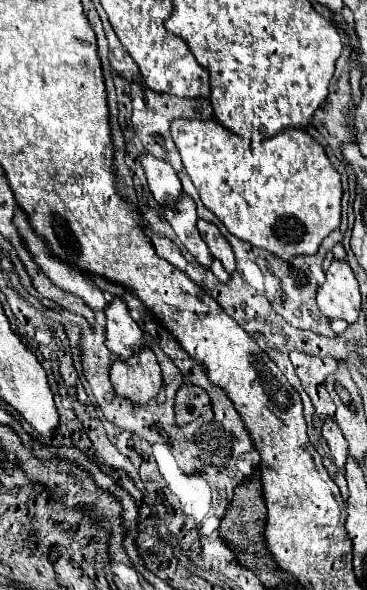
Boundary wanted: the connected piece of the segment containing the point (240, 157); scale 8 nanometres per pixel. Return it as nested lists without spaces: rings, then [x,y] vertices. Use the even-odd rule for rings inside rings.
[[[174,119],[172,139],[182,155],[188,177],[200,193],[202,203],[210,209],[224,227],[238,239],[266,249],[282,259],[296,255],[312,255],[322,239],[340,225],[342,179],[338,169],[326,157],[324,147],[302,129],[284,129],[276,137],[252,143],[228,131],[216,119],[194,121]]]

